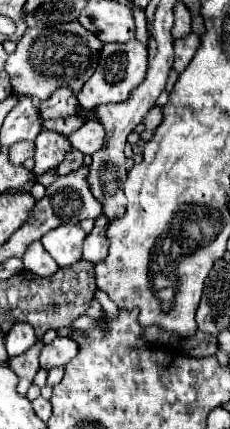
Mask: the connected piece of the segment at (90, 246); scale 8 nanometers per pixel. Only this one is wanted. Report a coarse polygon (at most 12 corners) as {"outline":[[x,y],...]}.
{"outline":[[98,217],[84,241],[86,261],[96,265],[108,253],[106,219]]}

